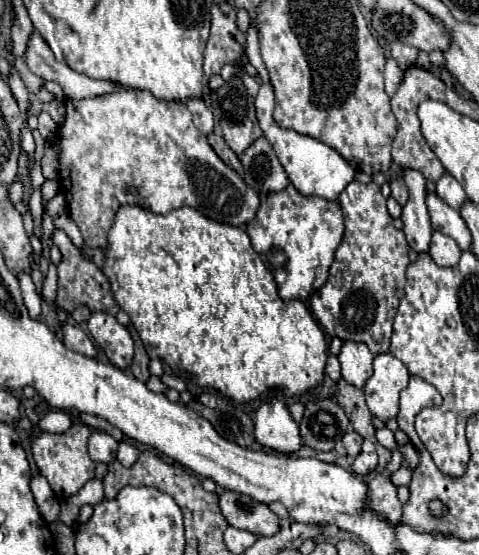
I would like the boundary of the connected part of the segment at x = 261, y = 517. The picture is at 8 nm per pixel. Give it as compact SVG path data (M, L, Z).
M224 491L220 495L220 509L232 527L246 529L254 535L274 535L278 531L278 517L268 505L252 501L248 495Z

